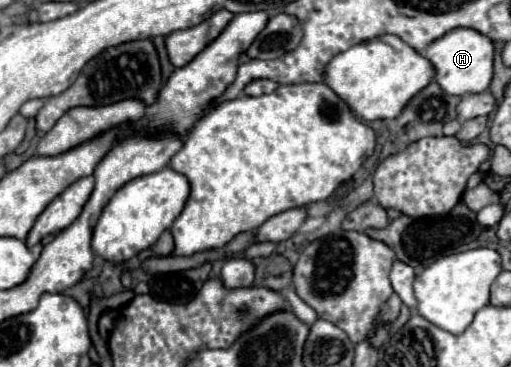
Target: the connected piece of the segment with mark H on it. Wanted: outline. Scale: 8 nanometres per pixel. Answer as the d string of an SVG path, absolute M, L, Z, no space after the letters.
M457 27L445 33L441 39L433 41L425 49L425 57L435 65L435 81L441 85L445 93L451 95L467 95L467 93L481 93L487 91L493 79L493 57L495 45L489 37L481 35L475 29Z

